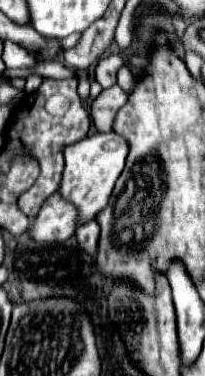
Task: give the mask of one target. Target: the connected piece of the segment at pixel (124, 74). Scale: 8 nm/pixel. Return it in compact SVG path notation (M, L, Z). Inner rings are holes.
M122 65L120 71L118 71L118 85L120 85L124 91L130 91L132 85L134 85L134 75L132 75L132 71L130 71L126 65Z

